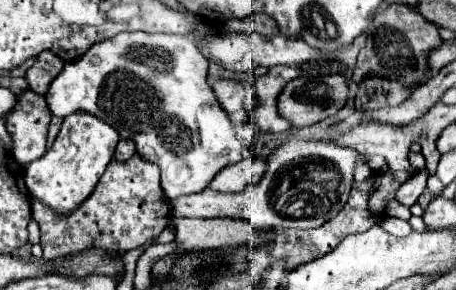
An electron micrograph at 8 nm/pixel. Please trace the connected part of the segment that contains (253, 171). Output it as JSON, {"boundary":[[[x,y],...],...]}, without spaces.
{"boundary":[[[244,151],[244,159],[224,167],[212,179],[209,188],[220,191],[220,193],[240,193],[244,191],[244,187],[252,183],[260,183],[266,167],[268,167],[268,157],[254,159],[248,151]]]}

